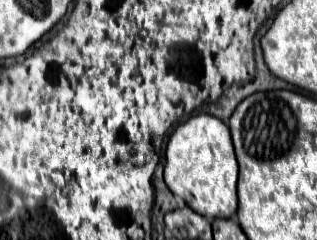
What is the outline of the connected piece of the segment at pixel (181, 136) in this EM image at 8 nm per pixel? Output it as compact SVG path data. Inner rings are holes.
M196 114L190 116L184 124L180 124L166 146L166 166L164 180L168 188L186 200L186 204L198 214L214 220L214 218L230 218L238 208L236 196L236 180L238 180L238 162L234 156L234 146L230 138L228 126L210 116Z

